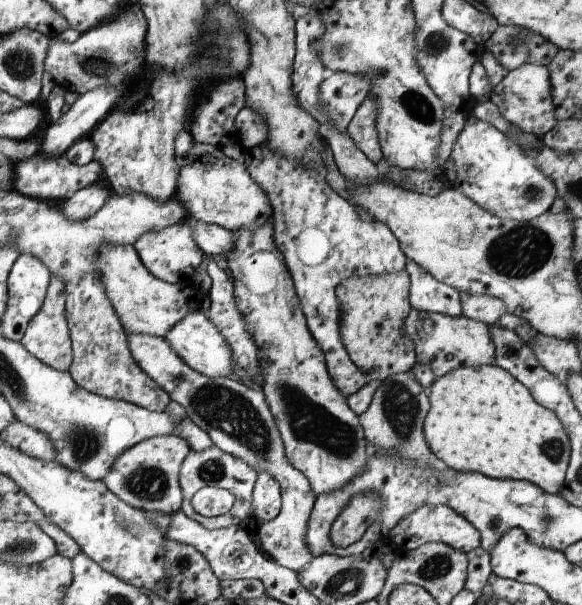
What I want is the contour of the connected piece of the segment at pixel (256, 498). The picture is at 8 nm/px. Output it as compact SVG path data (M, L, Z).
M258 472L251 493L251 515L254 525L274 519L280 506L279 483L269 473Z

